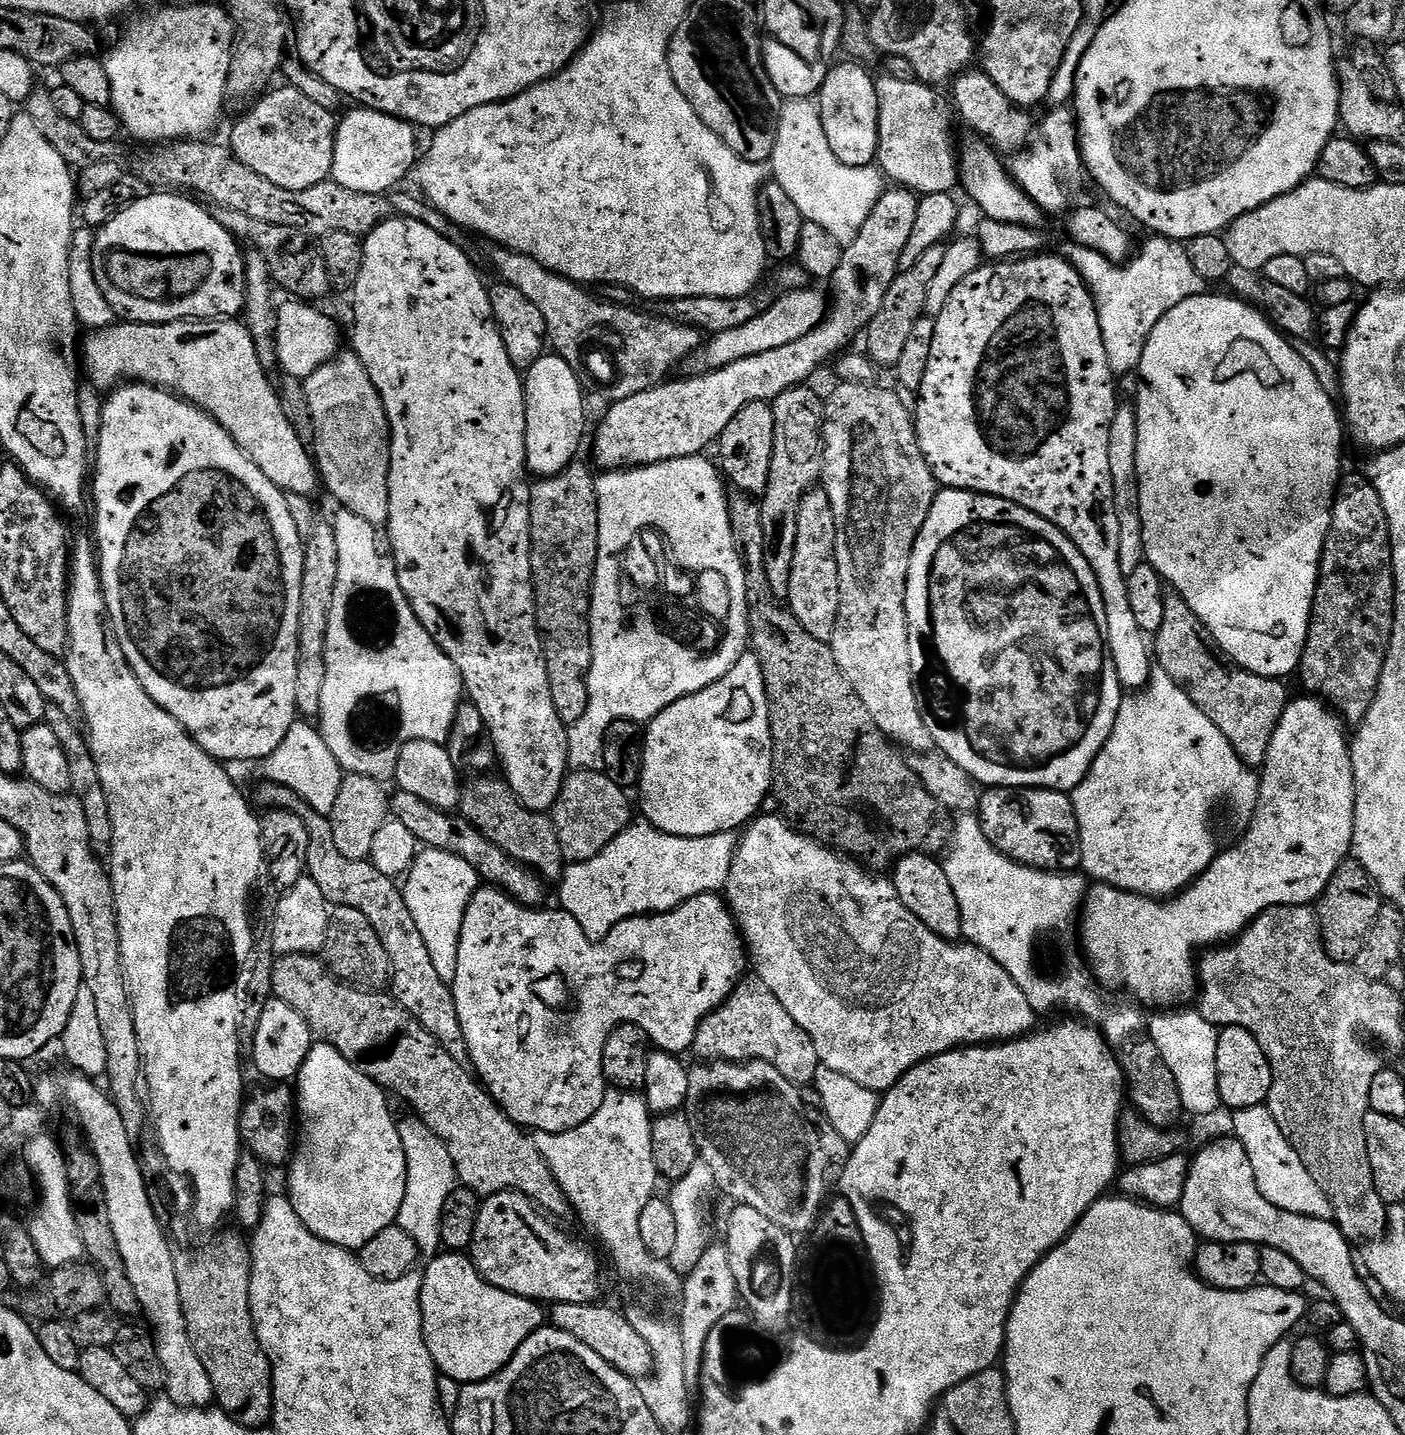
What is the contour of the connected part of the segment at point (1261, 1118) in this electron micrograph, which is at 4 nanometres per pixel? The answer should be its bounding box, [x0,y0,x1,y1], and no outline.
[1236,1107,1332,1217]

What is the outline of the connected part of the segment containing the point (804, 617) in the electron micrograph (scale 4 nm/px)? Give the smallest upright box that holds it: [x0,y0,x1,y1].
[786,491,842,638]

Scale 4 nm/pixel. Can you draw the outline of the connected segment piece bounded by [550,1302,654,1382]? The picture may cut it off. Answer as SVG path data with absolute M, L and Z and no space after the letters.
M589 1302L586 1304L559 1304L550 1312L550 1320L553 1325L572 1334L583 1337L600 1352L620 1372L633 1380L640 1382L654 1368L654 1356L652 1354L652 1344L649 1339L640 1340L638 1334L624 1322L624 1318L618 1316L618 1307L615 1312L604 1310L604 1302Z

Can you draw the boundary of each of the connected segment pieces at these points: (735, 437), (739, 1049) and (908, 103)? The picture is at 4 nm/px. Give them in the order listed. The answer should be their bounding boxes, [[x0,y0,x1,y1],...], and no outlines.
[[718,400,778,492],[696,978,822,1077],[880,76,962,193]]

